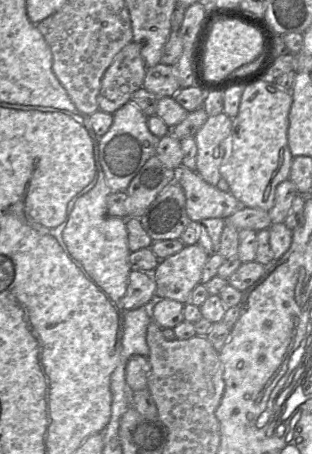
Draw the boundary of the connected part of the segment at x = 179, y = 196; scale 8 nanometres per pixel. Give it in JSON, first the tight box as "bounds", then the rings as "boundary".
{"bounds":[140,181,191,241],"boundary":[[[176,181],[169,183],[150,204],[140,222],[152,241],[180,239],[191,222],[182,187]]]}

